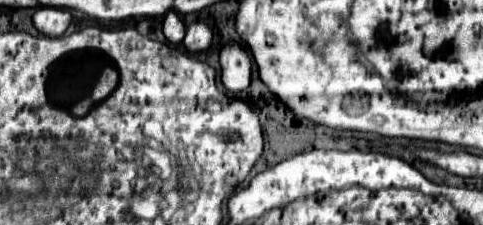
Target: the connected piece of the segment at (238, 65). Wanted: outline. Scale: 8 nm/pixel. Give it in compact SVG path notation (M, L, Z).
M228 43L220 53L220 67L222 67L222 85L230 93L240 93L250 85L252 63L246 49L238 43Z

